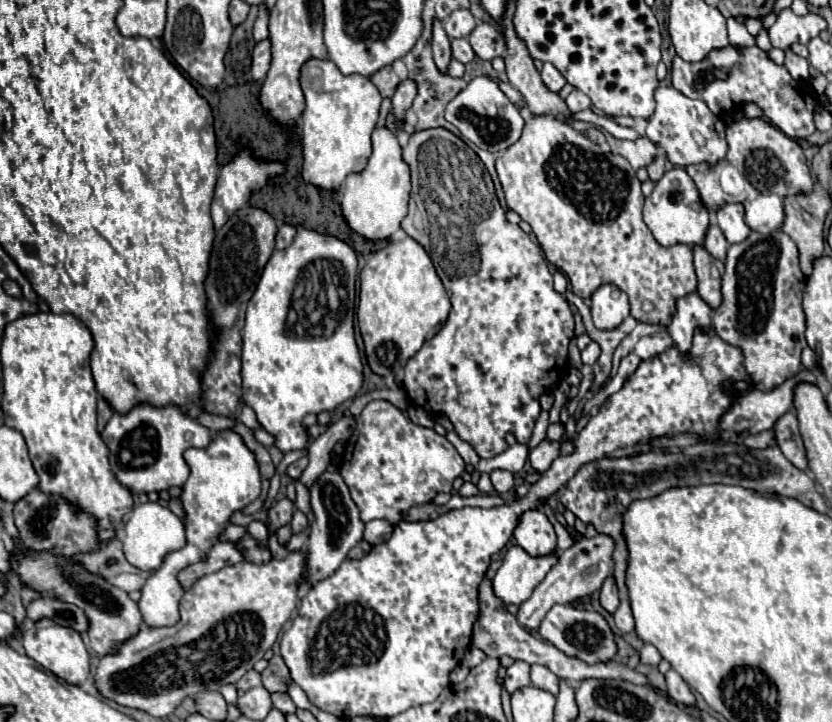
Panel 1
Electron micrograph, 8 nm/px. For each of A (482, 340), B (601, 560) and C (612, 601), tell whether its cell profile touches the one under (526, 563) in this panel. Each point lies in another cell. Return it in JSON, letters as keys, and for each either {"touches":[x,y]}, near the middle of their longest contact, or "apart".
{"A":"apart","B":{"touches":[543,578]},"C":"apart"}

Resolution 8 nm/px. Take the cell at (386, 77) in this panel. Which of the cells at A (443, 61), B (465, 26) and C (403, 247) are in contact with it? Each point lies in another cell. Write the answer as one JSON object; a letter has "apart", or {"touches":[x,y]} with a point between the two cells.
{"A":"apart","B":"apart","C":"apart"}

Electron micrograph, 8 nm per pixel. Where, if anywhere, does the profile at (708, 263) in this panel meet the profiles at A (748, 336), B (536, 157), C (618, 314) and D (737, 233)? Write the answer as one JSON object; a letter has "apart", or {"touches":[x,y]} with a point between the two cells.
{"A":{"touches":[721,287]},"B":{"touches":[694,269]},"C":"apart","D":"apart"}

